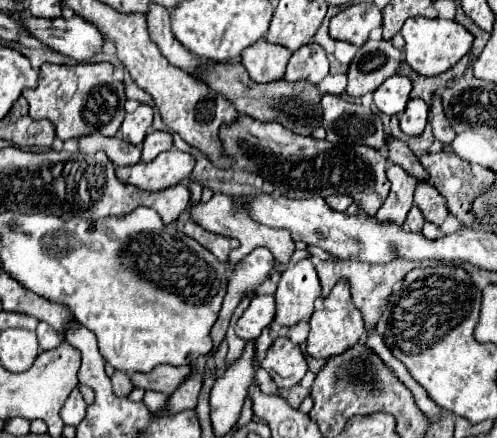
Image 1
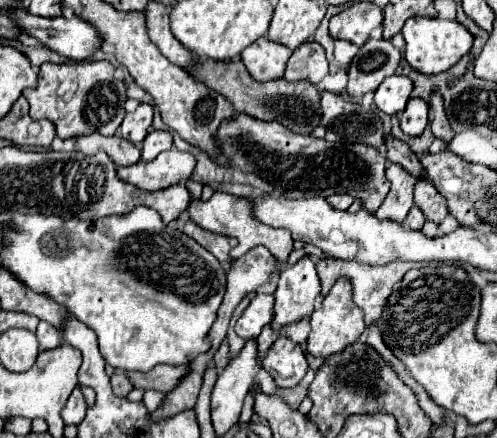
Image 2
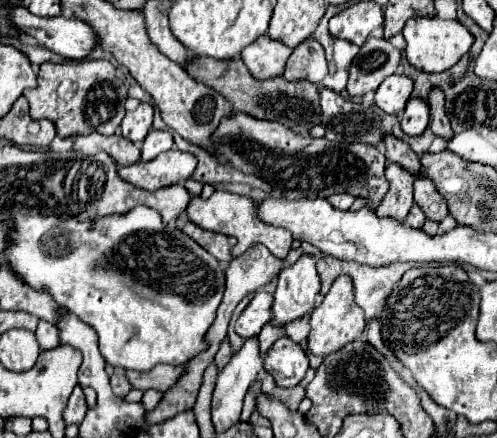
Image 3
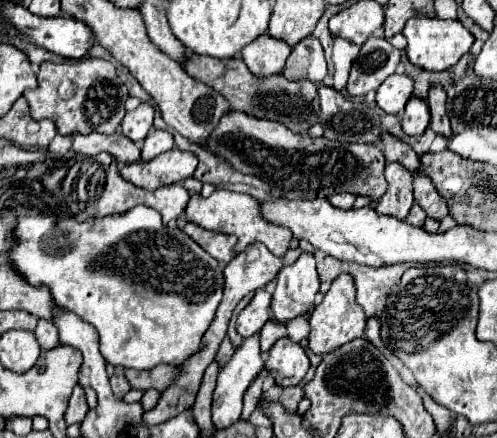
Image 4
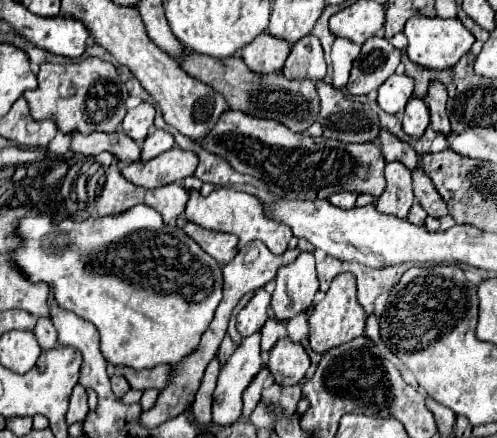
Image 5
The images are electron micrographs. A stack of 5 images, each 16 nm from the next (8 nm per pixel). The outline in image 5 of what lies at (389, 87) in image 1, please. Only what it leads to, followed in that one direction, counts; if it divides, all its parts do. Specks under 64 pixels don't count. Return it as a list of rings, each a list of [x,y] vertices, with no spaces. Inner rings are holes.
[[[392,74],[380,88],[378,88],[378,96],[376,102],[378,106],[388,112],[388,114],[402,114],[404,106],[408,104],[408,100],[412,98],[412,90],[414,90],[414,80],[408,76],[398,76]]]

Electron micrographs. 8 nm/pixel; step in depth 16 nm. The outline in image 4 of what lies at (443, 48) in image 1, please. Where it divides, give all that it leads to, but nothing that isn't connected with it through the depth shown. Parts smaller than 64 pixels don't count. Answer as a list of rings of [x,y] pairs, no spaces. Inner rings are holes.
[[[410,18],[402,30],[406,36],[406,56],[408,60],[428,72],[442,72],[452,68],[474,44],[474,36],[458,22],[458,20],[442,20],[442,18]]]

